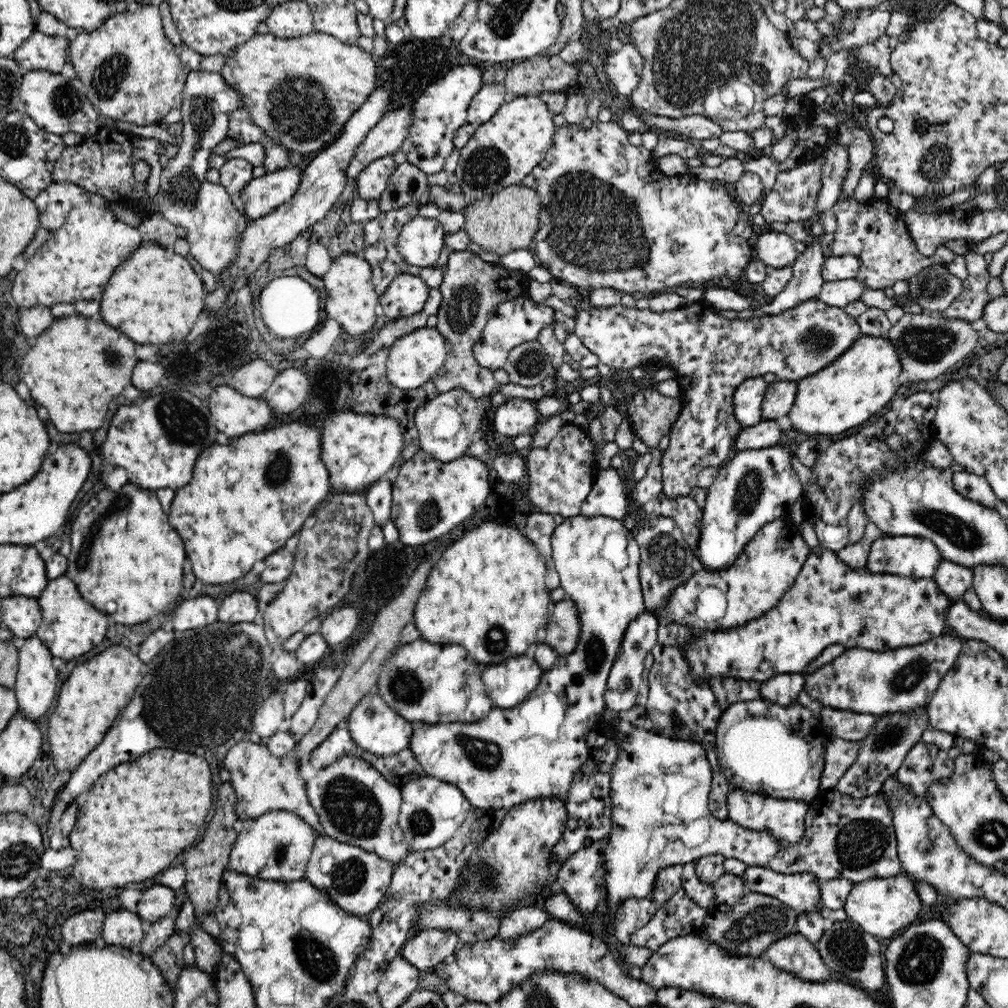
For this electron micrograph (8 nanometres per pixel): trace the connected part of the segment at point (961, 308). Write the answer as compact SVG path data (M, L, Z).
M970 248L960 257L959 263L964 263L960 264L964 274L963 291L942 314L936 312L936 316L974 322L982 318L985 306L993 299L988 291L991 276L988 275L983 254Z

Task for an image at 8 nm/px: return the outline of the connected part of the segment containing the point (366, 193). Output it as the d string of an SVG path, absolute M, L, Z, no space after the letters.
M392 156L370 162L356 177L358 196L364 200L379 200L396 166Z

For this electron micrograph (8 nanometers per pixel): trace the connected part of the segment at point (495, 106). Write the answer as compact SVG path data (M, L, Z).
M486 84L478 92L467 108L467 122L476 128L490 120L496 111L504 104L507 93L503 84Z

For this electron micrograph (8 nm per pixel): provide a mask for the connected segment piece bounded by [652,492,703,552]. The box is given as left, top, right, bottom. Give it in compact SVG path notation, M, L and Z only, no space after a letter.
M660 492L653 500L652 513L658 517L670 517L681 528L690 552L694 552L701 531L703 510L688 495L668 498Z

